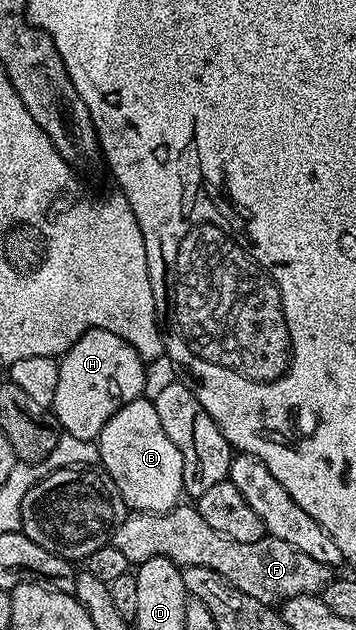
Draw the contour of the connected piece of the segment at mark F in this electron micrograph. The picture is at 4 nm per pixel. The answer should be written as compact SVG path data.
M192 504L176 505L164 514L132 512L128 516L119 519L110 542L118 548L118 552L122 552L122 556L126 556L129 564L162 556L181 568L210 568L210 572L219 574L230 585L269 604L275 603L275 598L283 600L299 594L319 595L334 577L333 567L306 556L306 552L298 552L298 548L294 548L294 544L286 544L286 540L266 536L257 542L242 544L238 540L230 540L230 536L222 536L222 532L214 532Z

